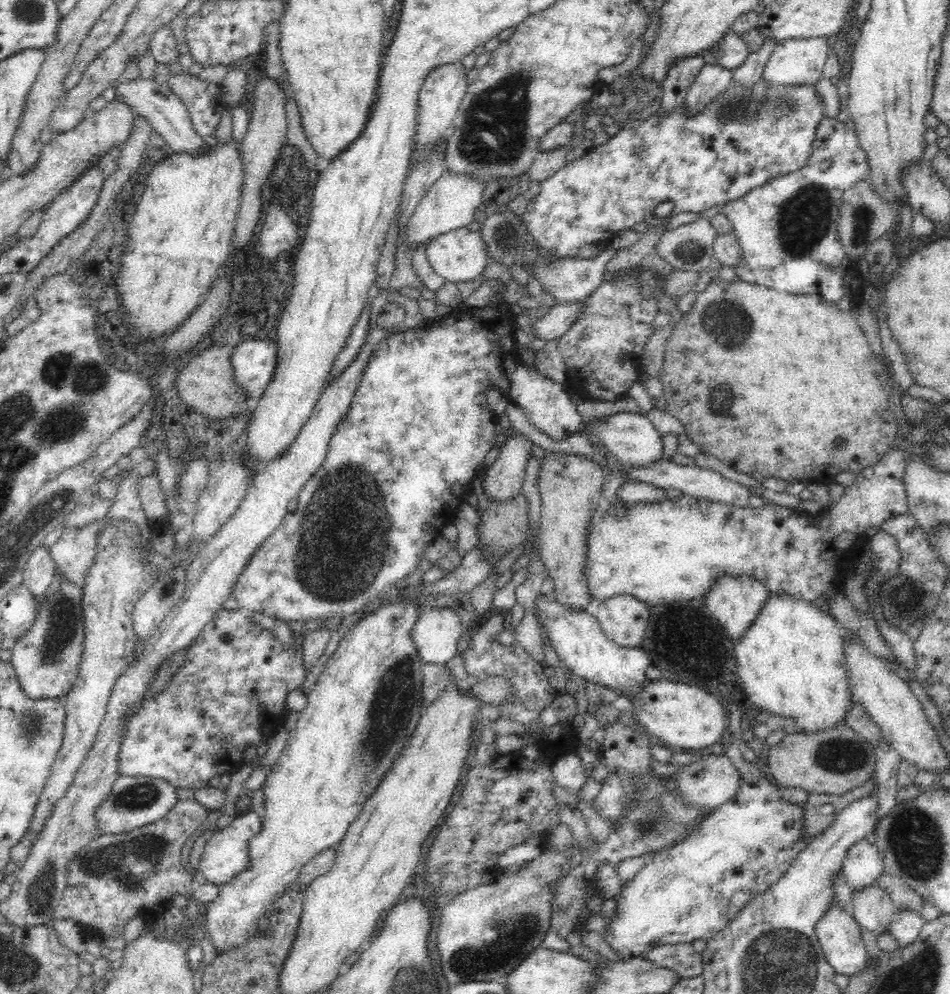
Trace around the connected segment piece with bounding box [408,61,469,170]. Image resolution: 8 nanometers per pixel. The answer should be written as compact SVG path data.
M458 61L431 70L426 77L422 90L420 90L416 132L412 138L411 154L408 160L411 170L414 170L420 161L427 159L427 156L432 153L445 154L446 150L441 146L446 143L446 136L453 128L454 117L469 85L466 81L466 72L462 63Z

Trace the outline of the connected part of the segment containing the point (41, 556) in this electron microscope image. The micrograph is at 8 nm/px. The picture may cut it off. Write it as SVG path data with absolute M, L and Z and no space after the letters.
M38 544L31 552L24 566L23 584L35 596L37 602L44 598L44 592L56 578L55 564L49 549Z

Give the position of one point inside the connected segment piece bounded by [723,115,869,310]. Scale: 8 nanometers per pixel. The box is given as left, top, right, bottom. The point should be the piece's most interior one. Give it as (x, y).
(787, 229)

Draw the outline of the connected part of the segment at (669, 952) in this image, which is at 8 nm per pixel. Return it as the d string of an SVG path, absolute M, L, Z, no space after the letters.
M690 943L657 946L648 951L645 958L656 966L673 970L681 978L692 978L702 972L702 957L692 949Z

